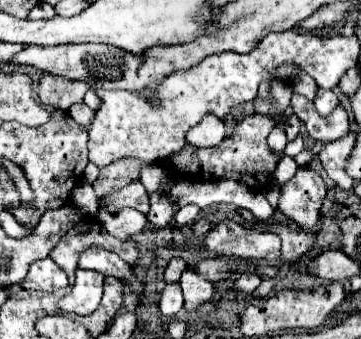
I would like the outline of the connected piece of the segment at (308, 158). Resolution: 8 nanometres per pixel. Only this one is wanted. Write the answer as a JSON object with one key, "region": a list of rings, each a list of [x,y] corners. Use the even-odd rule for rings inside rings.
{"region":[[[316,142],[316,146],[314,146],[312,150],[302,150],[298,156],[294,156],[296,164],[298,164],[298,166],[308,166],[308,164],[312,162],[312,158],[314,158],[314,156],[318,156],[318,152],[320,152],[320,148],[322,148],[322,146],[324,146],[322,142]]]}

